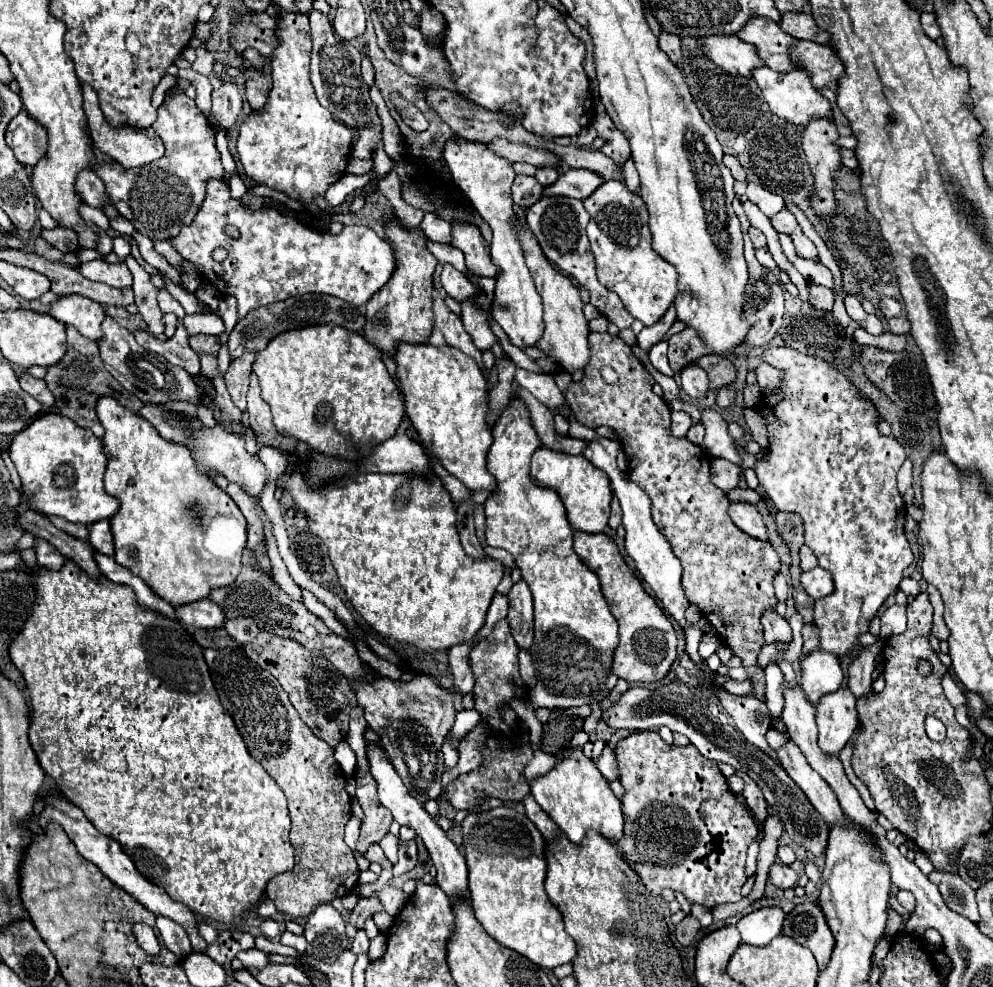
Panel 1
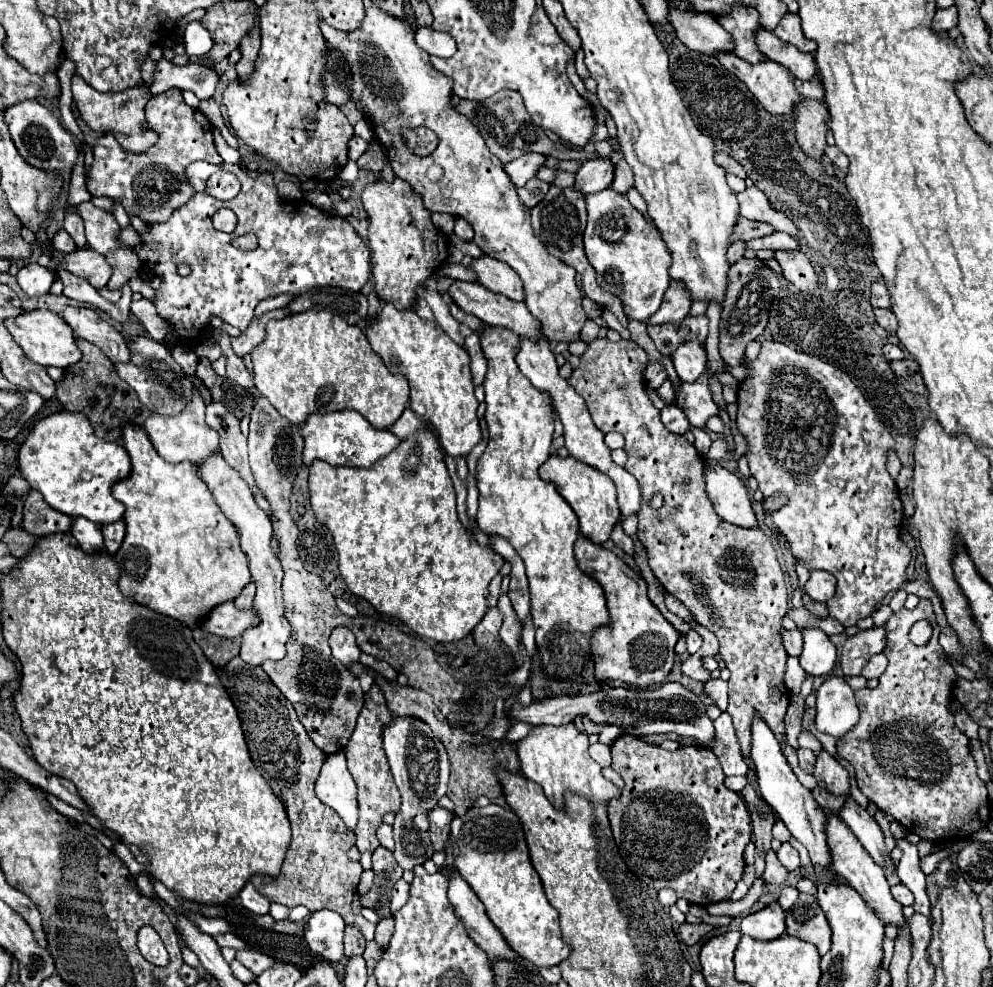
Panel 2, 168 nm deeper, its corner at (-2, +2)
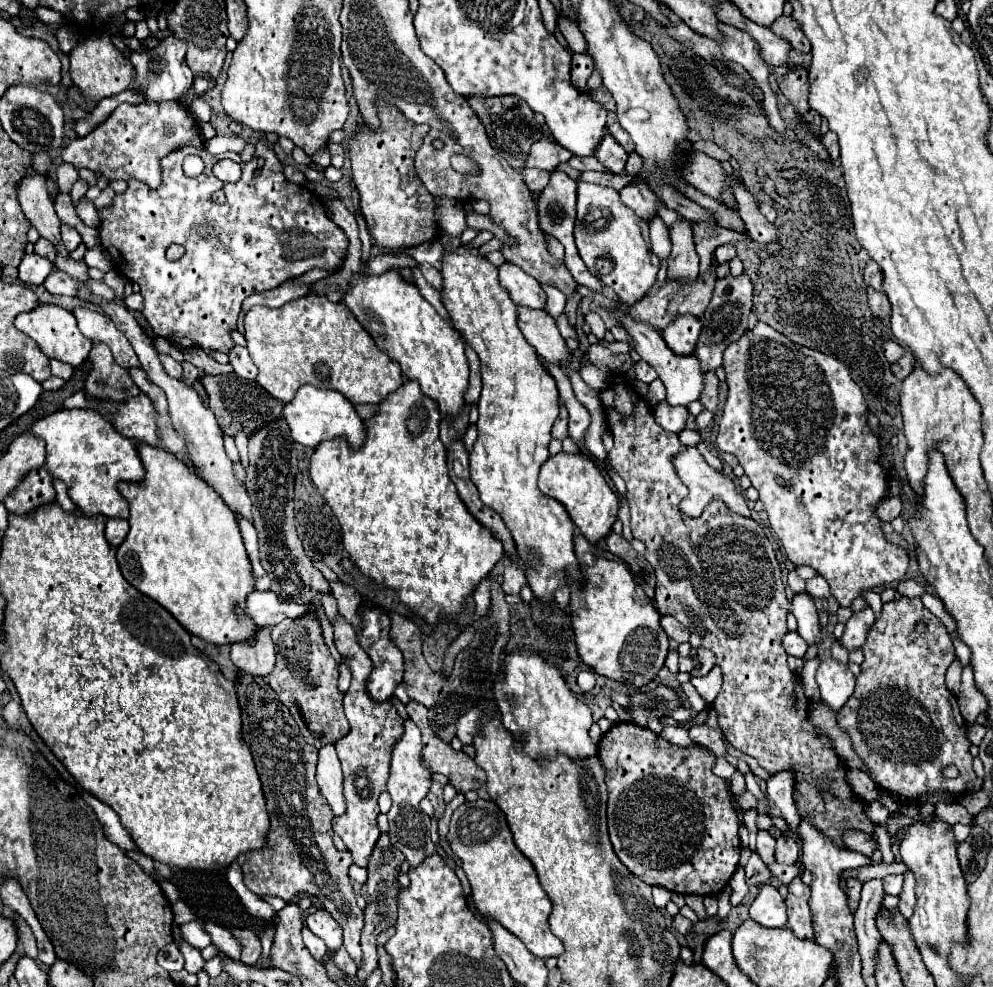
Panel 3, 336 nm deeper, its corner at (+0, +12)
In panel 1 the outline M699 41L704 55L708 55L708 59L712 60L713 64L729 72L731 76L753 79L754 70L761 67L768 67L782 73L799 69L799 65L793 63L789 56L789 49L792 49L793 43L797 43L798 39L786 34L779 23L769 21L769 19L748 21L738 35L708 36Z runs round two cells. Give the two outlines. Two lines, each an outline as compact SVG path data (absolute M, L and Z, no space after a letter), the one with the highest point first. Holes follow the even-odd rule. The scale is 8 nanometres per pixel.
M753 19L745 23L737 36L756 47L757 55L764 60L765 67L782 73L799 69L799 65L793 63L789 56L789 49L798 39L786 34L779 23L769 19Z
M708 36L699 39L704 55L731 76L753 79L756 68L765 67L753 44L734 36Z

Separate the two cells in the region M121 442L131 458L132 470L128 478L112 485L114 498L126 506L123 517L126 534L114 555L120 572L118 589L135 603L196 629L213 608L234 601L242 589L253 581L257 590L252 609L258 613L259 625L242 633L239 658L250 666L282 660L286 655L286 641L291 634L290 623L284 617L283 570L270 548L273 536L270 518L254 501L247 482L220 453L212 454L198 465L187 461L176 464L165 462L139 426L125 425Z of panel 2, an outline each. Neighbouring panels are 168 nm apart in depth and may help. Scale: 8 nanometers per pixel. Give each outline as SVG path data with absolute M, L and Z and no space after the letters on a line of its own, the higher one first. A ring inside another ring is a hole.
M125 425L121 442L131 458L132 470L128 478L112 485L114 498L126 506L126 534L114 555L120 572L118 589L135 603L196 629L213 608L234 601L252 581L248 557L240 548L235 526L219 510L208 486L198 477L195 463L165 462L139 426Z
M214 453L205 462L197 465L197 474L212 493L219 510L236 528L240 548L249 562L252 581L257 587L252 609L258 613L259 625L242 633L239 658L250 666L261 666L265 661L280 661L286 655L286 641L290 638L290 623L284 617L282 598L283 570L280 561L272 553L270 541L273 536L272 523L262 508L258 507L251 488L240 473L232 468L220 453Z

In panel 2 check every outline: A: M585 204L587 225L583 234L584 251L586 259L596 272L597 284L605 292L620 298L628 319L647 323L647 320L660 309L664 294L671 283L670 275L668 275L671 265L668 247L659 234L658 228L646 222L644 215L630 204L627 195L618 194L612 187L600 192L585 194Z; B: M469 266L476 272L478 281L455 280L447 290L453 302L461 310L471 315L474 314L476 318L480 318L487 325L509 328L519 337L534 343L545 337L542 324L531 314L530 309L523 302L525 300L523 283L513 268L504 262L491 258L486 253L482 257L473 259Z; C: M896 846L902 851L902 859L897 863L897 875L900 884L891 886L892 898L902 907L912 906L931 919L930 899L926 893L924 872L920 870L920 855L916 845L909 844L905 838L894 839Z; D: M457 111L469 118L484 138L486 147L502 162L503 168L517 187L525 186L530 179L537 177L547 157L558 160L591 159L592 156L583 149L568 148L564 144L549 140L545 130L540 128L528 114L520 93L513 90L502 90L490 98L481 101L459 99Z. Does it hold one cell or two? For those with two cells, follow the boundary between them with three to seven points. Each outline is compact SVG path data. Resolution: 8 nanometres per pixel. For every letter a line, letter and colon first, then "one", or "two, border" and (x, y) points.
A: one
B: two, border (476, 281), (495, 293), (501, 293), (514, 301), (522, 301)
C: two, border (900, 883), (903, 883), (911, 891), (914, 898), (911, 903), (912, 905)
D: two, border (547, 156), (539, 152), (524, 153), (503, 165)

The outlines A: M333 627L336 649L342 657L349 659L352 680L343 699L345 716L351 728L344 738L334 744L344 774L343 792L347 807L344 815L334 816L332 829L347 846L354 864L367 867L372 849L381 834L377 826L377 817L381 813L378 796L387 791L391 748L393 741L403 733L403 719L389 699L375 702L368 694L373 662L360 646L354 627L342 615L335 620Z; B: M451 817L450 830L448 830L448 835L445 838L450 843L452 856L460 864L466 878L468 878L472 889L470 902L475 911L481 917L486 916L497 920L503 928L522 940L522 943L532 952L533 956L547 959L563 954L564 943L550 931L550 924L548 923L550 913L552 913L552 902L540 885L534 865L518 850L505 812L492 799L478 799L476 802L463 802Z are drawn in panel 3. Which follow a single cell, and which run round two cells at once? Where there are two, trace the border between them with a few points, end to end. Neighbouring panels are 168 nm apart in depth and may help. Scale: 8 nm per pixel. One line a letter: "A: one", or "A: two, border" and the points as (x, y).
A: one
B: one

